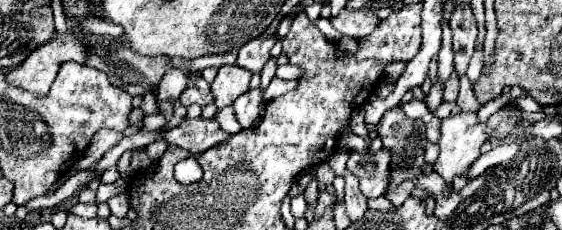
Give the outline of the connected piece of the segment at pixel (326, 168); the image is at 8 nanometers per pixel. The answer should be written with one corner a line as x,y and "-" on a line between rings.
328,163
318,165
314,173
316,173
316,179
318,179
320,183
324,183
324,185
330,185
330,183
334,181
334,177
336,177
336,173
330,169
330,165
328,165

